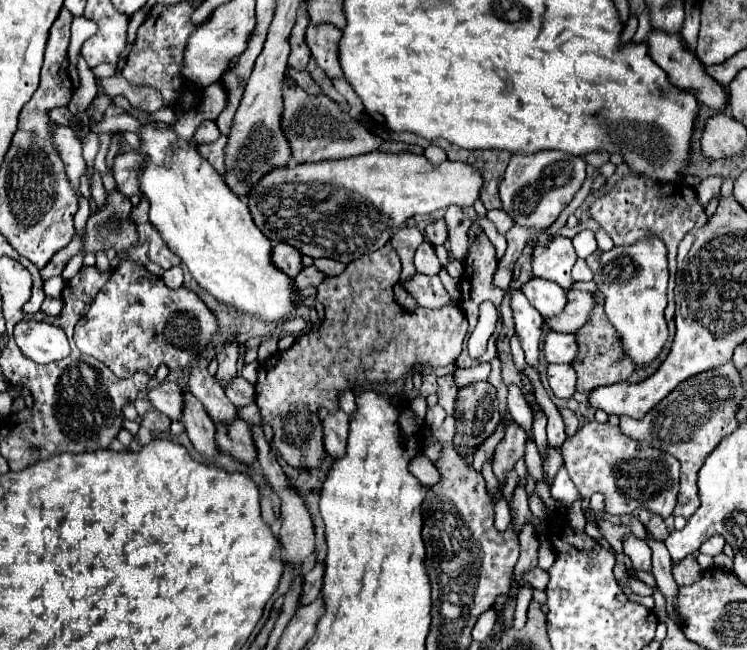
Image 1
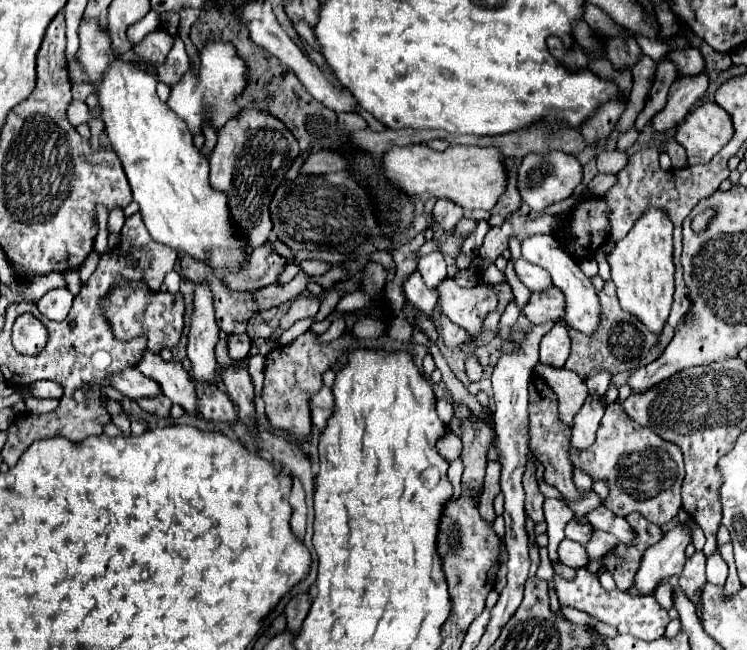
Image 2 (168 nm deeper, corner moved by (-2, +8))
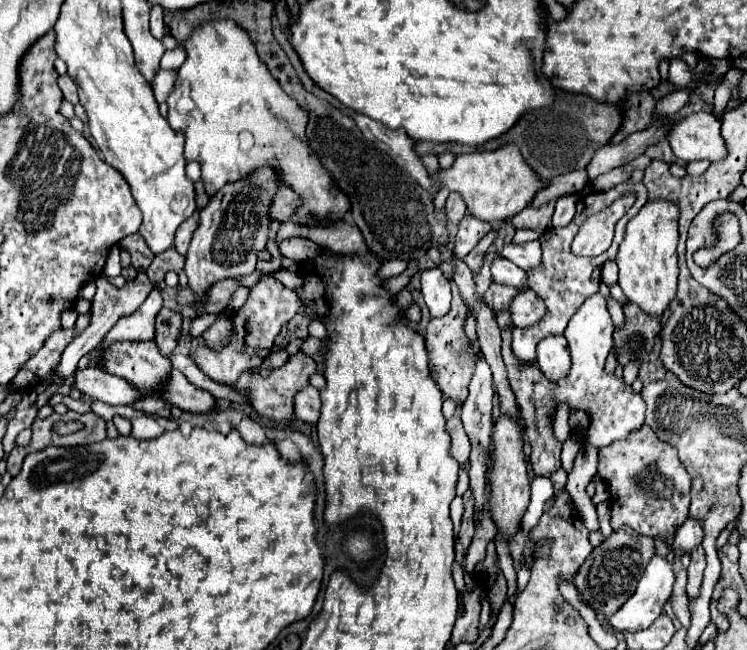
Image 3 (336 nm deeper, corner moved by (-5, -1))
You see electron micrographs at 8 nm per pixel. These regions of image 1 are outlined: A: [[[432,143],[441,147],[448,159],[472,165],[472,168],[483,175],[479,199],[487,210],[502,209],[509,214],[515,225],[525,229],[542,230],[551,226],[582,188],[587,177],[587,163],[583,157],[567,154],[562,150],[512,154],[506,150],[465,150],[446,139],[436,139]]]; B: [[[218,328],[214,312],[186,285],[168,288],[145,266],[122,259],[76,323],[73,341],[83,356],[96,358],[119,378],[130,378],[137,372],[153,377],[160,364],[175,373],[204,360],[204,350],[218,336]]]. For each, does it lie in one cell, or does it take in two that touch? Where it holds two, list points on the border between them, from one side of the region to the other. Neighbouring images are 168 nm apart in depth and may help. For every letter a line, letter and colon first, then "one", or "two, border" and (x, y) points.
A: two, border (512, 154), (504, 168), (503, 176), (496, 191), (501, 208)
B: one

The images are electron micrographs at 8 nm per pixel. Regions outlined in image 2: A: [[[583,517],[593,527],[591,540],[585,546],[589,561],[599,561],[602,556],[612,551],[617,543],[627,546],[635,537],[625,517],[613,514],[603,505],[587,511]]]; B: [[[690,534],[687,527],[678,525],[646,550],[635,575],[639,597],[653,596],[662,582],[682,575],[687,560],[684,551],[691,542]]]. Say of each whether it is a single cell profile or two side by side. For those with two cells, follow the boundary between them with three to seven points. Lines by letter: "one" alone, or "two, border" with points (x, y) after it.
A: two, border (593, 529), (608, 531), (618, 542)
B: one

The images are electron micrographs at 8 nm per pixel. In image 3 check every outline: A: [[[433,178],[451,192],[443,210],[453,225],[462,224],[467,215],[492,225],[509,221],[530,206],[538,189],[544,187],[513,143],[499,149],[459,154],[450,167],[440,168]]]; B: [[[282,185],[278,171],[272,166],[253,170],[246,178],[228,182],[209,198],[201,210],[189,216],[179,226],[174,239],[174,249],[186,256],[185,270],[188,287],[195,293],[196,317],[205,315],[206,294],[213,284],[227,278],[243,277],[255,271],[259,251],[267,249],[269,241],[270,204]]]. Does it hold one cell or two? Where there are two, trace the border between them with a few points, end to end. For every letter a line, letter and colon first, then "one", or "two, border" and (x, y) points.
A: two, border (451, 192), (454, 191), (461, 197), (468, 214)
B: two, border (198, 212), (198, 223), (192, 233), (186, 255)

